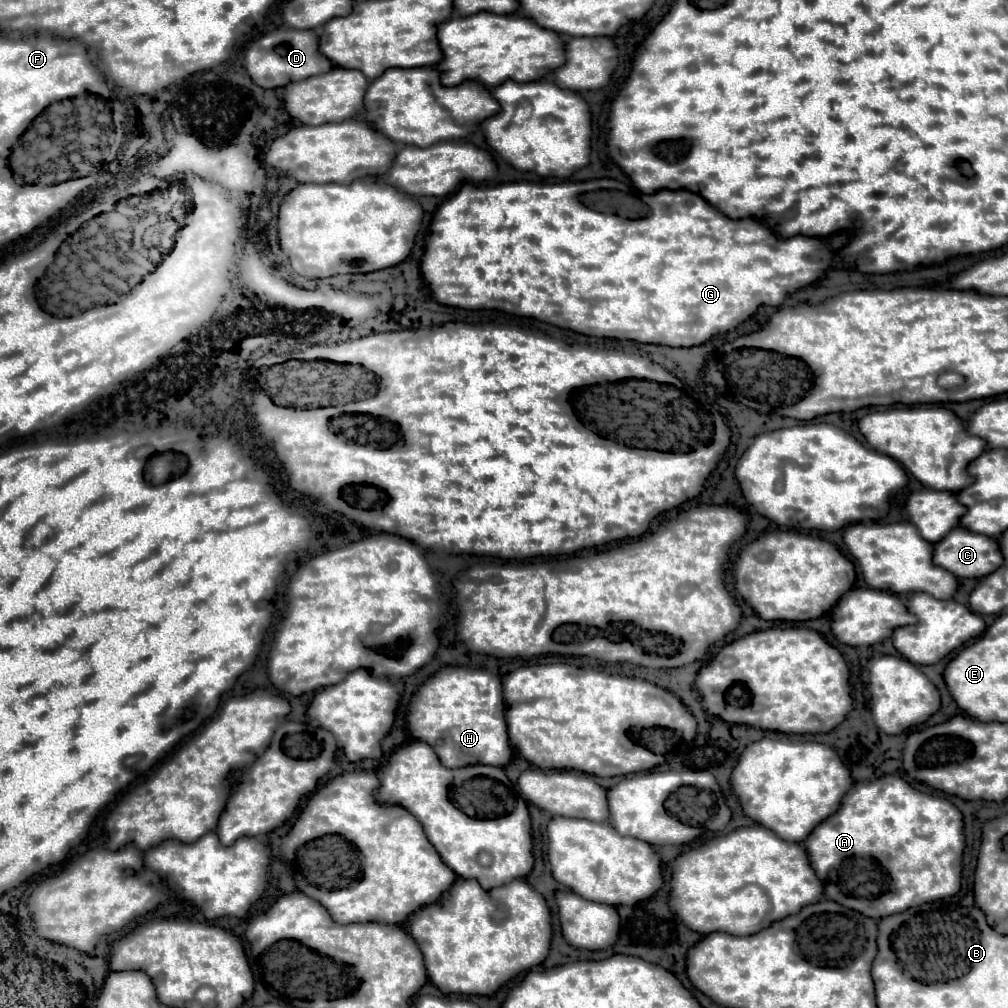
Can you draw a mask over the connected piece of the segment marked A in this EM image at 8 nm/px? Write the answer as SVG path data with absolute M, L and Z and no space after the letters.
M884 775L884 777L880 777L876 781L870 781L870 783L856 783L848 791L848 795L844 797L840 809L832 817L828 817L824 823L820 823L820 827L816 827L816 831L812 831L812 835L806 839L804 847L810 855L810 863L816 869L820 881L826 885L826 897L840 903L840 905L844 905L844 907L848 907L848 909L860 911L862 915L868 915L872 919L888 917L888 915L906 911L908 907L920 907L920 903L932 903L936 899L952 897L962 887L962 855L964 855L966 839L964 839L964 819L962 819L960 809L944 797L914 789L908 781L904 781L902 777L896 777L896 775Z

